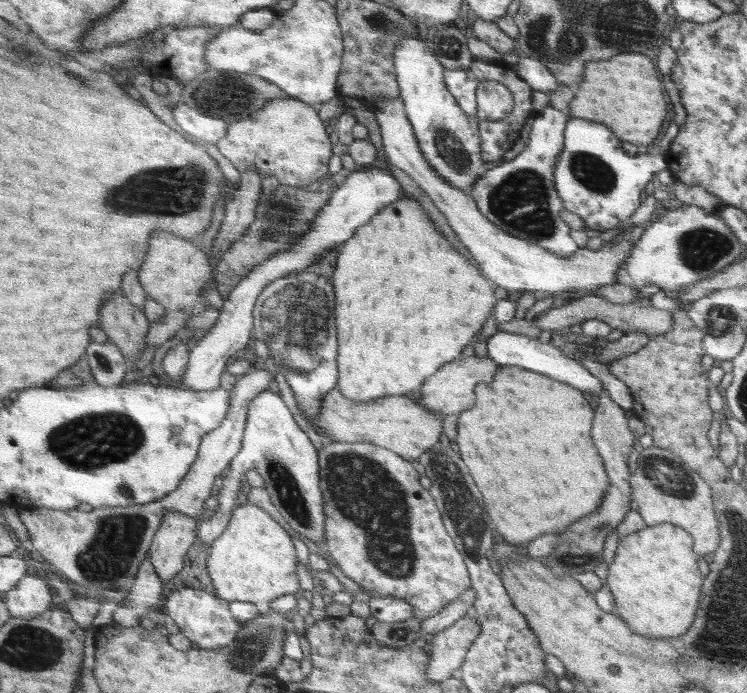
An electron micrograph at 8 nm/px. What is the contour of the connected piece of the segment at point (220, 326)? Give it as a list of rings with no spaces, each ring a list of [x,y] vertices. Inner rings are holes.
[[[380,164],[367,166],[351,173],[338,189],[332,192],[331,200],[315,218],[312,229],[290,250],[277,253],[267,261],[260,262],[246,278],[231,290],[231,296],[224,300],[224,308],[220,317],[210,332],[202,338],[191,352],[191,364],[182,384],[199,392],[210,392],[221,388],[222,374],[226,360],[234,356],[238,350],[246,346],[252,334],[252,306],[259,300],[259,294],[271,284],[272,281],[293,272],[305,270],[316,264],[324,253],[336,249],[355,236],[356,229],[367,224],[379,210],[386,209],[403,197],[404,186],[390,171],[382,168]]]

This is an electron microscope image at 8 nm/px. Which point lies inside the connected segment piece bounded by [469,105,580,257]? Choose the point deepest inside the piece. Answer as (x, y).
(519, 196)

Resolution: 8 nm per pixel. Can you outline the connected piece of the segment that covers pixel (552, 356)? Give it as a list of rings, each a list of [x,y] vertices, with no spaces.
[[[499,331],[488,338],[487,348],[488,356],[502,366],[518,366],[522,369],[538,372],[556,381],[562,381],[569,386],[574,386],[577,390],[584,390],[590,395],[593,393],[593,395],[598,396],[603,392],[602,382],[590,374],[581,362],[566,356],[559,349],[559,343],[556,343],[550,337],[532,339],[524,335]]]

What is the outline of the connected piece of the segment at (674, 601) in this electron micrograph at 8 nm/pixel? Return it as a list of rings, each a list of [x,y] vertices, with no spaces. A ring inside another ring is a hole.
[[[674,524],[645,526],[642,530],[620,538],[614,560],[608,566],[607,585],[614,597],[615,614],[638,634],[646,637],[672,638],[682,636],[691,628],[700,604],[704,576],[696,566],[696,554],[692,552],[692,536]]]

